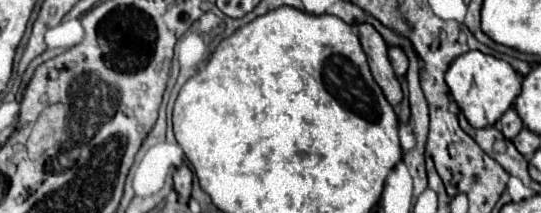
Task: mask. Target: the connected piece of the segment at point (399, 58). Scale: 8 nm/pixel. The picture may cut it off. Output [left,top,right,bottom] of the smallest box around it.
[389,47,407,77]

